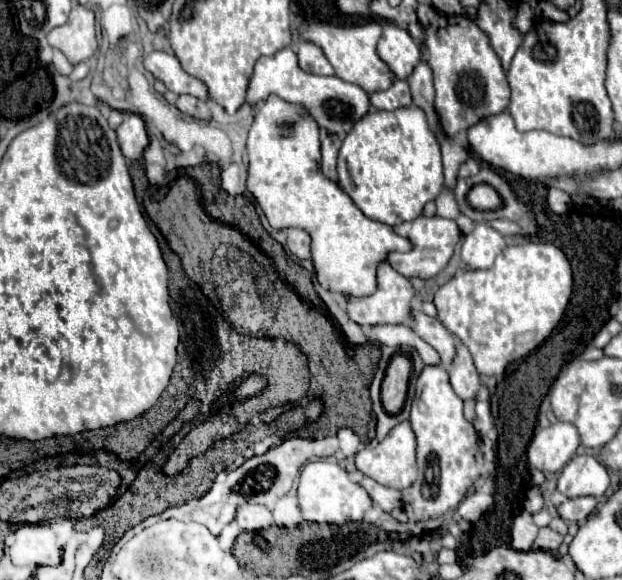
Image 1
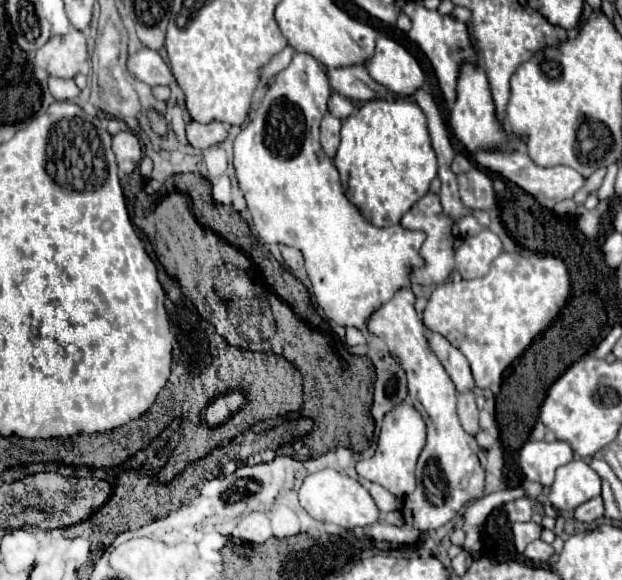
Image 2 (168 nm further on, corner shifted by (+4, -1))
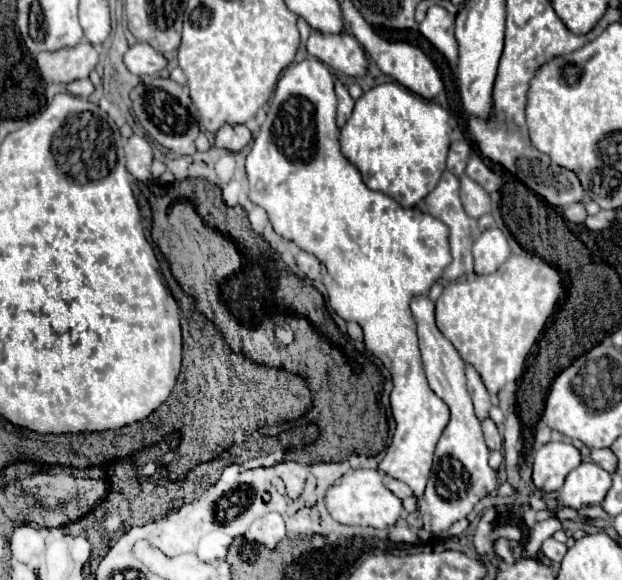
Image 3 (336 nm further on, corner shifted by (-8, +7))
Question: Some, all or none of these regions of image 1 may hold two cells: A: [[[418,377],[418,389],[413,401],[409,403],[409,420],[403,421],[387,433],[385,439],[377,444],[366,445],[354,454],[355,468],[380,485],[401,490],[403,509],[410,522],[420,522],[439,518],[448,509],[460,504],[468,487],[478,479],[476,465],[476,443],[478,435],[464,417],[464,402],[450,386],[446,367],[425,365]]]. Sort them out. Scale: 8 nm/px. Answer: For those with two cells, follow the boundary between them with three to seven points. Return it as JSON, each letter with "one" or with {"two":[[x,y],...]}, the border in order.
{"A":{"two":[[409,420],[408,422],[415,438],[416,477],[407,487],[401,490]]}}

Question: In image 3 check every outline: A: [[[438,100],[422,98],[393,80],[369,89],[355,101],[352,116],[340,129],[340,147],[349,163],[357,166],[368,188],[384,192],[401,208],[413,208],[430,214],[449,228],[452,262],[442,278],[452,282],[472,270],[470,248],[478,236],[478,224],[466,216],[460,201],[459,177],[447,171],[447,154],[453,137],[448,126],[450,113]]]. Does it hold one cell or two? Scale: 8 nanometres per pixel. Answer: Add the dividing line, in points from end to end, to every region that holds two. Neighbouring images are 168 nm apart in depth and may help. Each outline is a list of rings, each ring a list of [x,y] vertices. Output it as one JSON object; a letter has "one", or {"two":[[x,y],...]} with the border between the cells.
{"A":{"two":[[445,169],[437,183],[415,207]]}}

